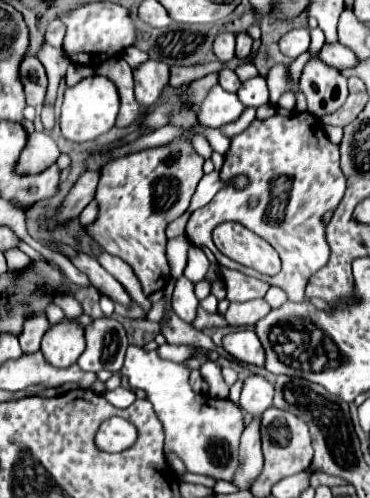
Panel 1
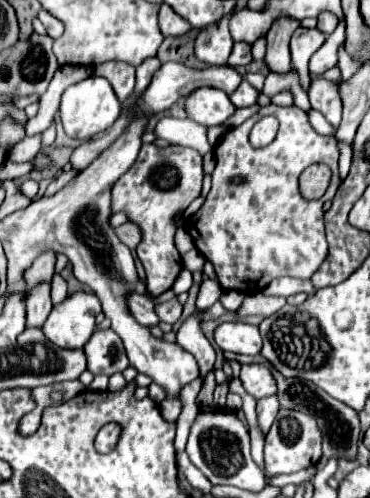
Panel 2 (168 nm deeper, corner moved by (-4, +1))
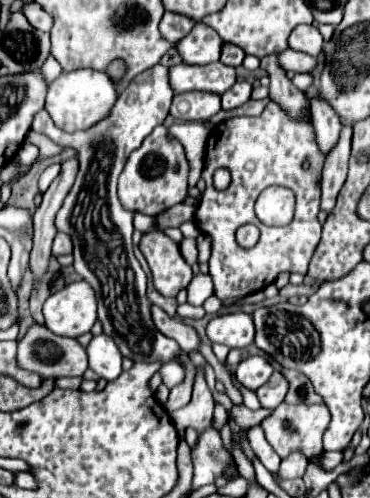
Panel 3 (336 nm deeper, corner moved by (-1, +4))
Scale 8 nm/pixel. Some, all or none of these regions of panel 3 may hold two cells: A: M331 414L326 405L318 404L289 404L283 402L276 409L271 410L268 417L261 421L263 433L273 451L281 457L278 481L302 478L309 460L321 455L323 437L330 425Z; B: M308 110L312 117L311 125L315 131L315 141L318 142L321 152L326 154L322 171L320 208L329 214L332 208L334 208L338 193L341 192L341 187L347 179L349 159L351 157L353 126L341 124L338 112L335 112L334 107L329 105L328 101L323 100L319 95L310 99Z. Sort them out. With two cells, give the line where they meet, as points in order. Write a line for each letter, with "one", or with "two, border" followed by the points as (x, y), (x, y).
A: two, border (281, 459), (292, 452), (299, 451), (308, 460)
B: two, border (343, 124), (336, 143), (326, 154)

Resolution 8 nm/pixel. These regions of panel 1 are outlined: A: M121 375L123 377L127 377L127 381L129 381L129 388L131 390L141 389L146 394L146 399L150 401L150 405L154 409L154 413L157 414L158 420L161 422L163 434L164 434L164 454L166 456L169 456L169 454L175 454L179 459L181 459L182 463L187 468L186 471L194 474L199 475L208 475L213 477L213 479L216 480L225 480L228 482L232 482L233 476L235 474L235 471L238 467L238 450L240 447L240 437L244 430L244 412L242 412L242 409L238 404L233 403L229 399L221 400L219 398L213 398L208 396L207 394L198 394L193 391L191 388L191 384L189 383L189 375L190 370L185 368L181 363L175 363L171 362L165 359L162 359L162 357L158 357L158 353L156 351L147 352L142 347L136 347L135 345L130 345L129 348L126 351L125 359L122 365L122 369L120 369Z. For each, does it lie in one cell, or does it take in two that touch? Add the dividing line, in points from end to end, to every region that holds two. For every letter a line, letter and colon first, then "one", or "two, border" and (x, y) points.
A: one

